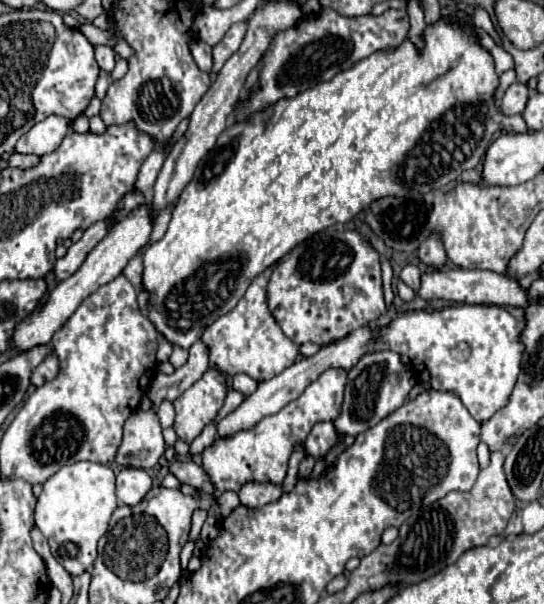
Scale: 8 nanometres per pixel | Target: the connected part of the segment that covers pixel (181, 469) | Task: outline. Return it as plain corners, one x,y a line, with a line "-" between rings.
173,460
169,464
169,472
183,484
189,484
189,486
203,490
203,492
213,492
207,474
193,460

